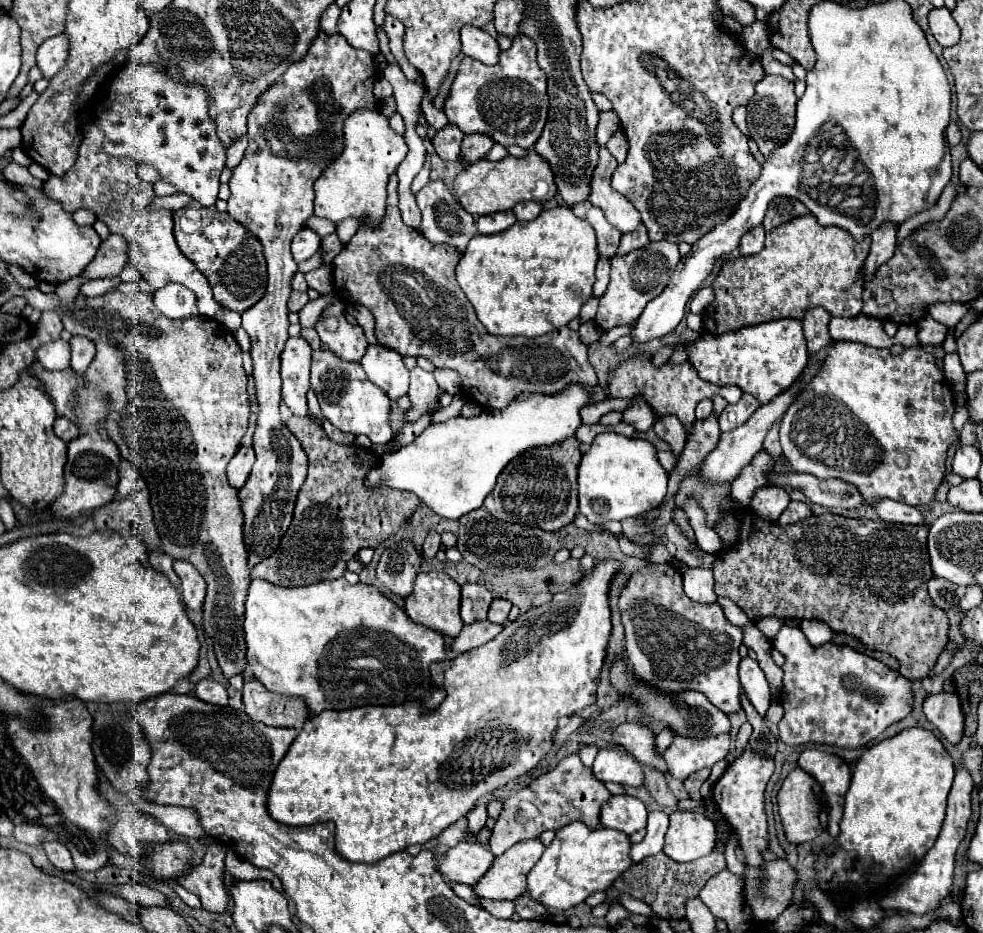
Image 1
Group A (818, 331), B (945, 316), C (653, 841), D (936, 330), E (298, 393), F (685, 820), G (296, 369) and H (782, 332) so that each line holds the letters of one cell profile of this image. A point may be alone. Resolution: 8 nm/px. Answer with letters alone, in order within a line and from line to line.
A
B
C
D
E G
F
H

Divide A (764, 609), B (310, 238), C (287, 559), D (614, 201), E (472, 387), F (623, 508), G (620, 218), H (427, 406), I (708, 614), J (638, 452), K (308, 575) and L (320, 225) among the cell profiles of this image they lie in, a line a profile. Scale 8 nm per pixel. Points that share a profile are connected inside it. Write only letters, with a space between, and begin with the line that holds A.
A
B
C K
D G
E
F J
H
I
L

